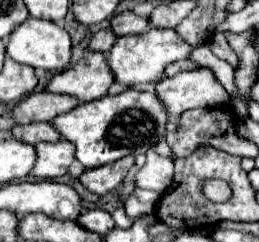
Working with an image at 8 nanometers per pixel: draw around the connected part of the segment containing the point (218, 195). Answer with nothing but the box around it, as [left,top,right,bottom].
[204,180,230,202]

